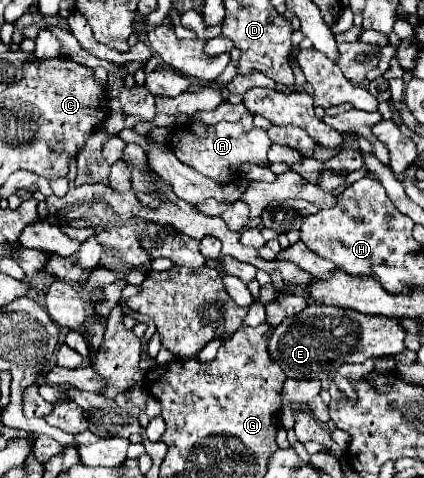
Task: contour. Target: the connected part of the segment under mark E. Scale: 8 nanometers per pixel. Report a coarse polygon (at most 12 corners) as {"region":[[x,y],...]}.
{"region":[[310,303],[270,331],[290,379],[402,353],[396,319]]}

